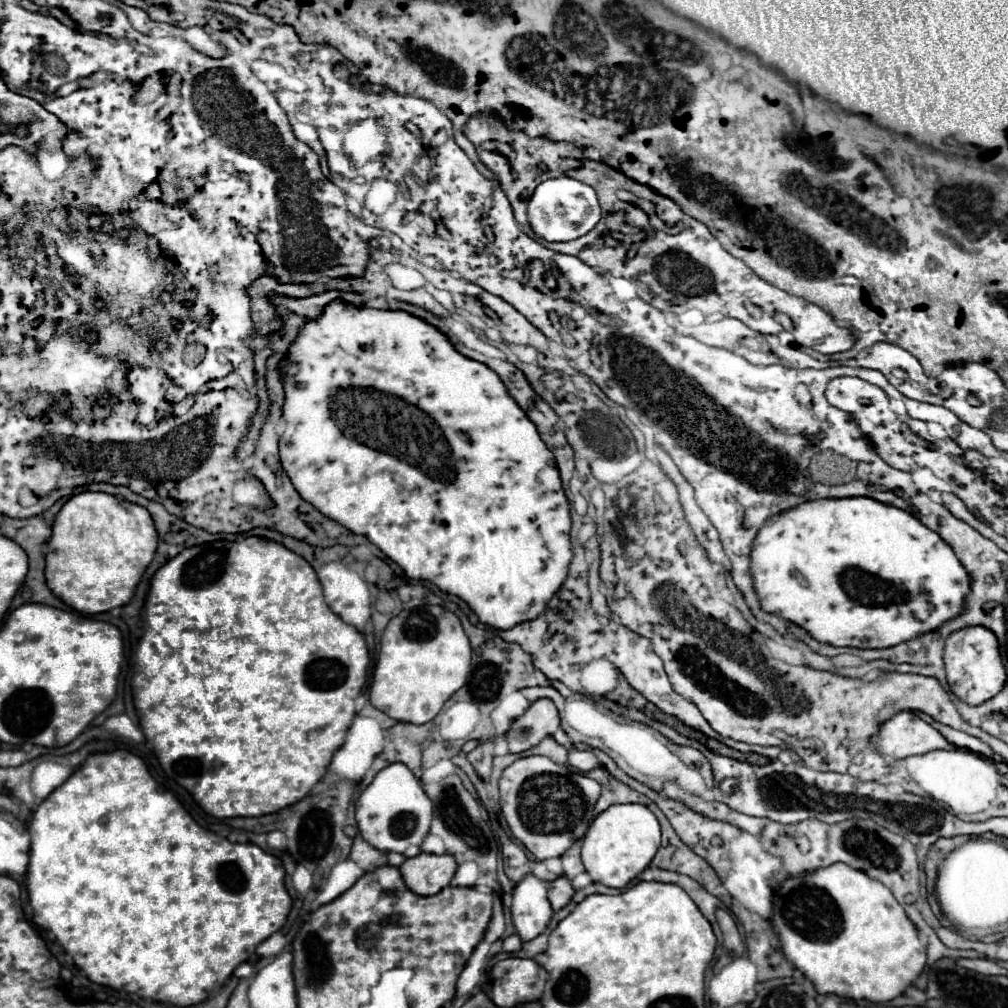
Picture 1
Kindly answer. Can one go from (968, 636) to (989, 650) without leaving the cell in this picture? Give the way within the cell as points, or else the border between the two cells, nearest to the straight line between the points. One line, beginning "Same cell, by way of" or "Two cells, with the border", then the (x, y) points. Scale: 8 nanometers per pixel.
Same cell, by way of (986, 642)

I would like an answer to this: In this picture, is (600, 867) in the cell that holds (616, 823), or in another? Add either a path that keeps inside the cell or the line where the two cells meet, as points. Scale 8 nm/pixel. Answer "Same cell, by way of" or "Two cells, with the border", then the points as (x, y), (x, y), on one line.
Same cell, by way of (615, 852)

